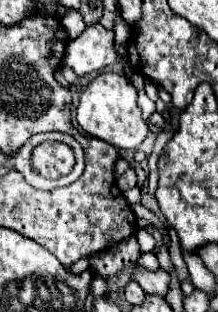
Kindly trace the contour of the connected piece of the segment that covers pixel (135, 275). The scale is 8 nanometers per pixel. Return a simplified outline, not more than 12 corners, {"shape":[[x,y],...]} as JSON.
{"shape":[[146,268],[130,274],[148,294],[164,296],[170,276],[164,270],[154,274]]}

